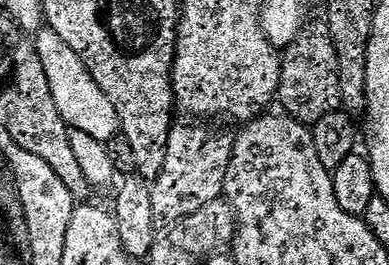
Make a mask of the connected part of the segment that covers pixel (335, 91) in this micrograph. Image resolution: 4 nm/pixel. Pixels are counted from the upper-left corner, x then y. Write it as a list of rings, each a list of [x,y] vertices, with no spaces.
[[[325,24],[307,26],[296,35],[294,42],[287,44],[281,56],[277,98],[279,106],[288,115],[307,127],[343,108],[346,92],[341,89],[337,49]]]

